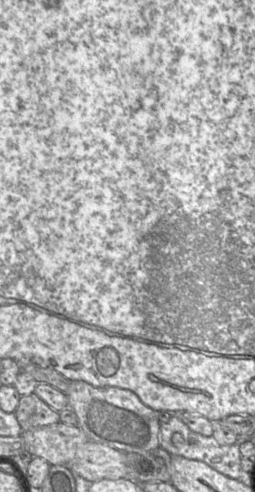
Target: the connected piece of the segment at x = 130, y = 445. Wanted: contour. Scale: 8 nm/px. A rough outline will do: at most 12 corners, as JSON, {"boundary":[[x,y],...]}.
{"boundary":[[74,380],[68,406],[89,440],[159,447],[159,412],[128,389]]}

